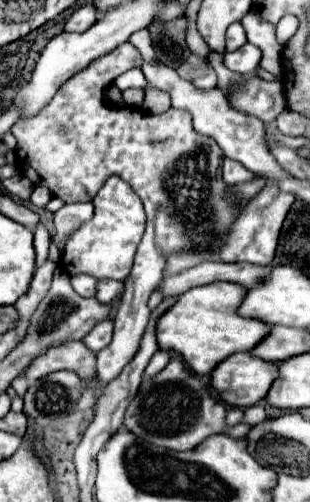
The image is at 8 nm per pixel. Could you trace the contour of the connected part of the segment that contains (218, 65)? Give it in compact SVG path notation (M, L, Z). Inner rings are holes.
M210 52L208 60L218 74L218 88L230 90L228 98L236 110L260 118L270 124L286 108L286 96L280 82L266 82L258 76L242 76L228 70L222 62L222 54Z

